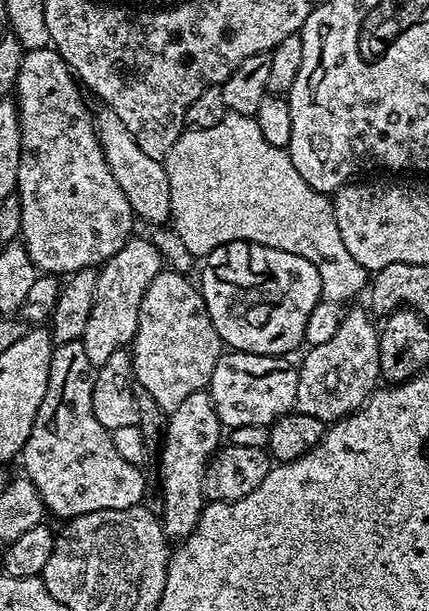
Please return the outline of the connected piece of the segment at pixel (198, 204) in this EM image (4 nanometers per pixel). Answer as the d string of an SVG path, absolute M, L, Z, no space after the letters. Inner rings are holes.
M226 114L218 126L210 126L206 130L188 128L181 132L178 142L174 142L166 161L168 181L170 182L170 206L172 207L170 220L173 225L176 223L176 232L180 235L185 250L197 258L209 256L218 246L222 246L220 240L224 240L227 244L235 240L248 240L251 244L266 242L266 220L270 220L270 216L282 216L278 212L286 212L286 204L288 204L290 214L292 214L292 202L294 202L294 198L298 198L298 192L294 190L294 182L298 184L298 170L294 170L294 162L289 158L287 151L278 146L270 146L270 142L266 142L266 138L262 138L262 130L258 130L258 126L254 126L254 118L252 119L252 126L250 123L234 124L234 126L230 126L230 118ZM288 170L294 170L294 178L288 176Z

